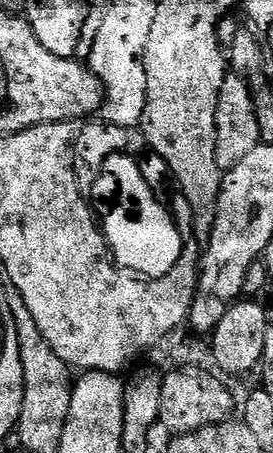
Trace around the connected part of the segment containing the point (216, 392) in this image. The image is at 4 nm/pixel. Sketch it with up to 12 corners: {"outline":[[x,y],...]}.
{"outline":[[197,368],[163,376],[158,419],[167,434],[231,420],[221,376]]}

